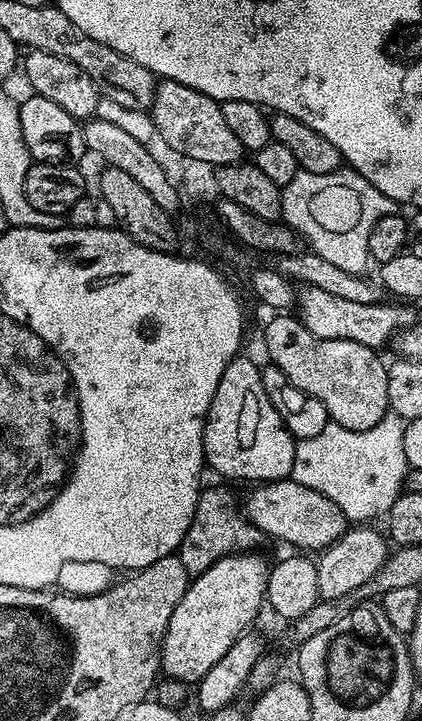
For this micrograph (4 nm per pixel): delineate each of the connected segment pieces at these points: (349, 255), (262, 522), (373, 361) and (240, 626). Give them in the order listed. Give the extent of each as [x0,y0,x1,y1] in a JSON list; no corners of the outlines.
[[280,166,397,275],[242,478,350,553],[264,314,389,430],[160,555,270,685]]

